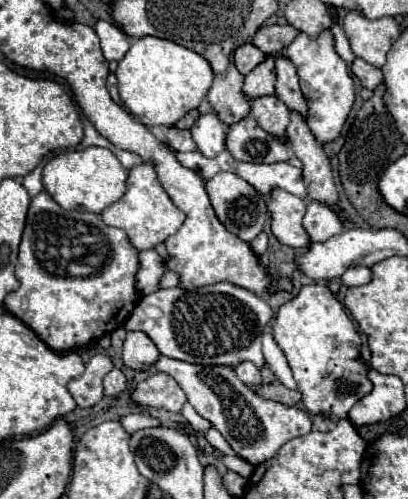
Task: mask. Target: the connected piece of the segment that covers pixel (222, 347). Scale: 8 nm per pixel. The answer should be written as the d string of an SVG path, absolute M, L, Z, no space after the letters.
M218 282L212 286L196 288L192 292L184 288L160 288L154 294L142 296L124 322L124 328L146 332L158 346L160 354L168 358L230 368L248 360L262 368L264 356L260 342L272 316L274 312L264 298L246 288Z

